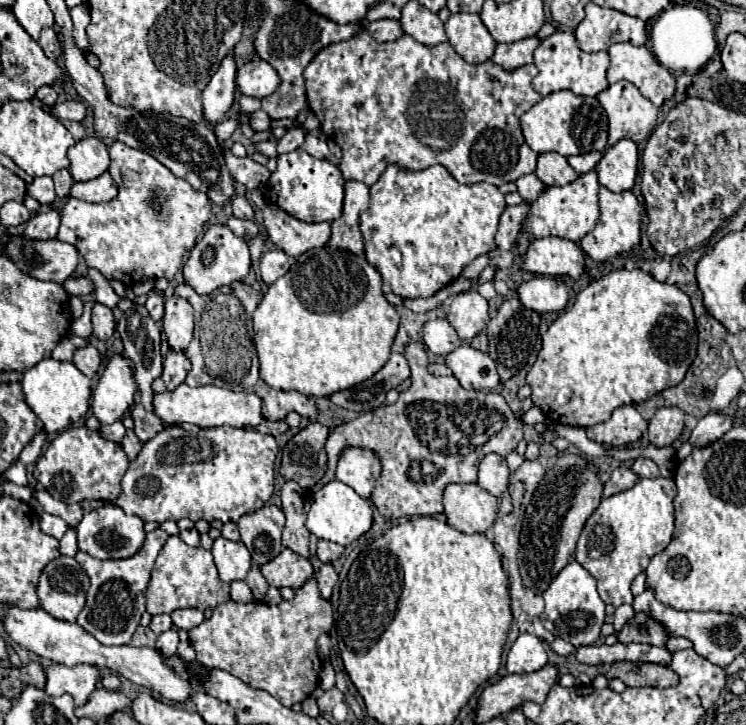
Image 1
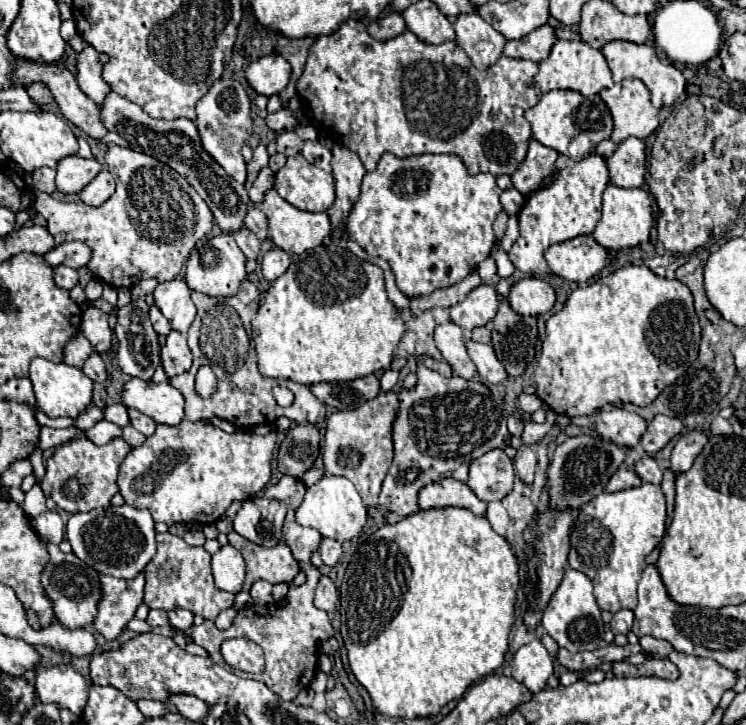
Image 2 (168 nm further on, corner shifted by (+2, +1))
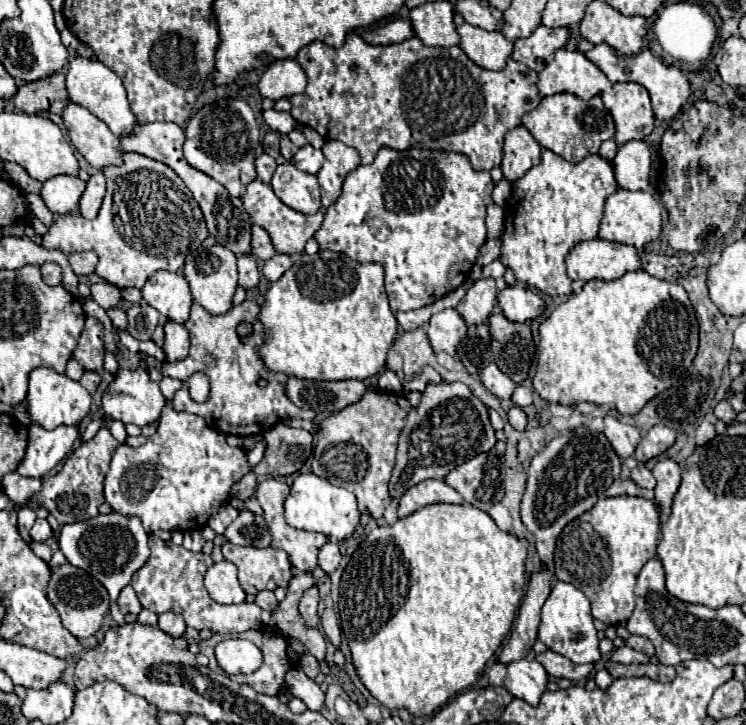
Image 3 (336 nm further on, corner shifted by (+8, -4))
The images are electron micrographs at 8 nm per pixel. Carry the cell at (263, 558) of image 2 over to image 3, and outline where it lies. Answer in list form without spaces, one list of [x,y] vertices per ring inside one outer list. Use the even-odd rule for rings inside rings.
[[[229,541],[223,545],[223,557],[237,565],[239,583],[245,593],[255,595],[261,589],[287,587],[291,579],[291,563],[283,549],[239,547]]]

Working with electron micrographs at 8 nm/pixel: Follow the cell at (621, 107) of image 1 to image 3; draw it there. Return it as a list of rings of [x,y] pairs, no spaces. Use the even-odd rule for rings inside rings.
[[[615,83],[611,93],[601,95],[615,121],[615,143],[645,139],[653,131],[653,111],[649,93],[639,83]]]

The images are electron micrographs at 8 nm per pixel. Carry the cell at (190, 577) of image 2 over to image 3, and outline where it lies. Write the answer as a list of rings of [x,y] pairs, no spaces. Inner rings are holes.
[[[149,535],[151,557],[149,561],[133,575],[131,587],[135,589],[141,605],[151,609],[153,613],[173,611],[183,615],[187,627],[197,631],[211,629],[213,633],[231,633],[231,631],[247,631],[247,629],[261,629],[265,627],[267,613],[259,609],[255,603],[239,603],[239,605],[219,605],[215,603],[207,589],[203,587],[203,577],[207,569],[213,565],[211,557],[205,553],[191,553],[181,545],[173,545],[171,541],[163,541],[155,535]]]

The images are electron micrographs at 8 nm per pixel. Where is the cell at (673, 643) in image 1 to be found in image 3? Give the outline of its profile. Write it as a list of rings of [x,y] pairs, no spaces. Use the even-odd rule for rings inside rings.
[[[631,635],[631,637],[627,639],[627,645],[629,645],[629,647],[633,647],[635,651],[641,651],[641,653],[645,653],[647,657],[653,657],[653,655],[655,655],[655,647],[651,645],[651,641],[649,641],[647,637]]]

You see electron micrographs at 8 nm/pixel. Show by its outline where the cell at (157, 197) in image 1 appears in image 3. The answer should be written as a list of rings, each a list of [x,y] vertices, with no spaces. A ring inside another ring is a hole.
[[[123,153],[123,165],[109,165],[107,169],[103,169],[103,175],[107,179],[107,195],[99,209],[99,215],[91,221],[87,221],[79,213],[55,215],[53,223],[47,227],[47,233],[43,235],[43,247],[59,249],[65,255],[73,251],[95,251],[99,257],[95,273],[119,289],[125,287],[141,289],[147,277],[151,277],[159,269],[171,273],[179,271],[189,253],[189,245],[193,241],[201,243],[209,235],[201,209],[193,199],[191,191],[179,179],[179,175],[171,167],[137,153]]]

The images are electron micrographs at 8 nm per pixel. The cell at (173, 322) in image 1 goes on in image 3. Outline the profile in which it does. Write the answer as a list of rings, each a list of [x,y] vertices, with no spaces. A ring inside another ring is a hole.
[[[157,271],[147,279],[141,293],[143,293],[143,299],[153,309],[157,309],[165,319],[179,321],[179,323],[187,321],[193,299],[183,275]]]

